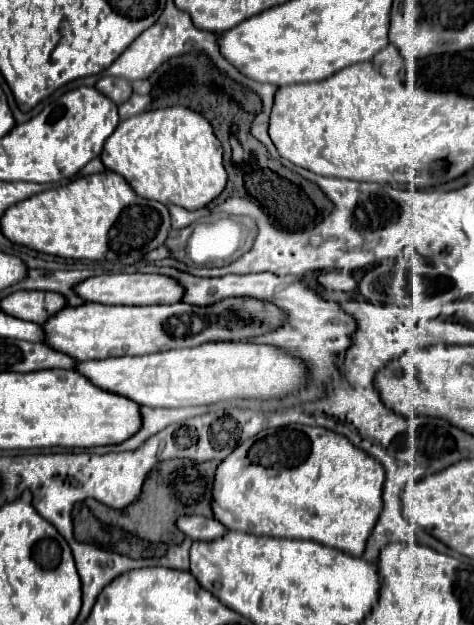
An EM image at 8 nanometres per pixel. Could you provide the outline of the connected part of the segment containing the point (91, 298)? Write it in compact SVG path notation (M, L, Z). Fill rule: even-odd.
M103 274L75 284L73 290L85 302L99 304L147 306L147 304L177 304L181 300L181 288L177 288L177 284L173 284L173 280L169 280L167 276L159 274Z

